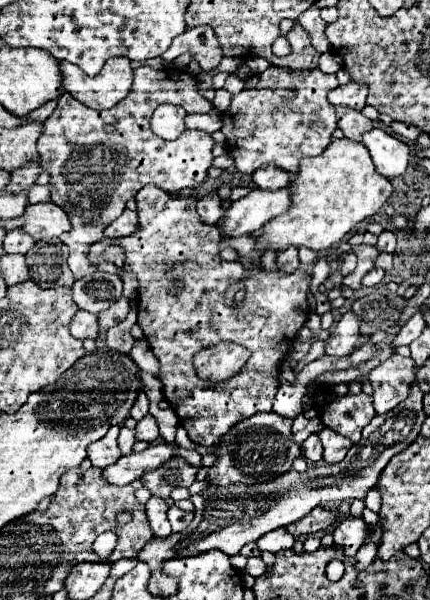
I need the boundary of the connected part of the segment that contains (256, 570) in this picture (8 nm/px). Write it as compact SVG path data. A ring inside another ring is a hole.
M250 556L250 558L248 558L248 564L246 564L246 572L248 572L250 576L258 578L258 576L262 576L262 574L266 572L266 564L262 562L260 556Z

